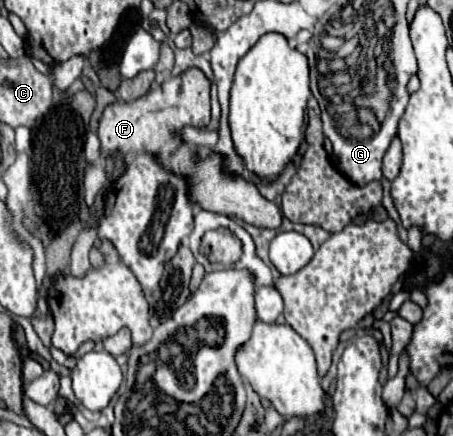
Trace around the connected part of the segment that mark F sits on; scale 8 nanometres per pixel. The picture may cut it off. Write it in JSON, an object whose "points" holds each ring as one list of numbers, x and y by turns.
{"points":[[187,68,179,76,165,80,153,92,147,92,135,102,117,102,117,104,107,106,99,124,99,140,101,140,103,156,115,154,115,152,159,154,165,168,185,174,189,178,189,184,193,186,191,190,193,200,199,202,201,208,237,216,259,228,279,228,281,224,279,206,275,202,265,200,259,194,255,184,245,182,243,178,229,178,221,170,221,158,217,158,215,154,211,154,209,158,197,158,195,148,175,138,173,132,177,128,183,128,183,126,205,128,209,124,211,120,209,90,211,90,211,80,199,68]]}

